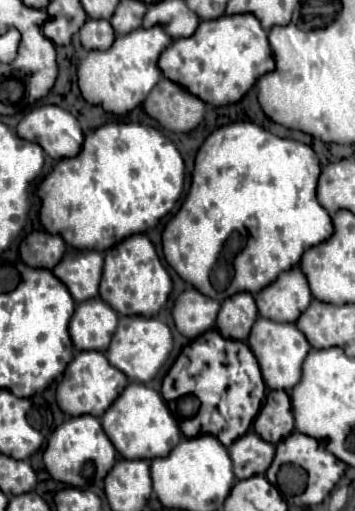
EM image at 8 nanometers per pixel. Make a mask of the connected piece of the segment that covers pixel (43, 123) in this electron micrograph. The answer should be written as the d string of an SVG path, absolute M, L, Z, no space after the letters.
M47 104L37 106L17 126L17 136L37 142L53 160L77 156L83 144L81 124L67 110Z

